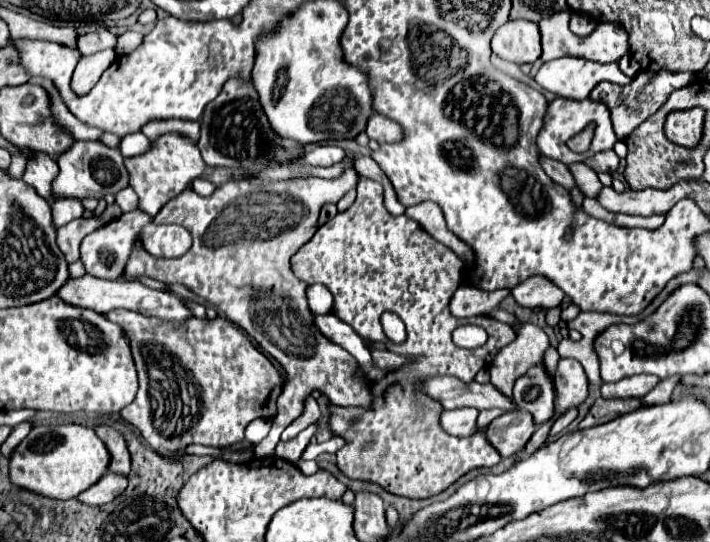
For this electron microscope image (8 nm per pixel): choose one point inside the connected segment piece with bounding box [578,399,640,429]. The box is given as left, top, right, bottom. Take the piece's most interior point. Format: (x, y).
(603, 410)

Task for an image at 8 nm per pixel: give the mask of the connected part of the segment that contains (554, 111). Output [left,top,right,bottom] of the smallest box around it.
[536,97,616,165]

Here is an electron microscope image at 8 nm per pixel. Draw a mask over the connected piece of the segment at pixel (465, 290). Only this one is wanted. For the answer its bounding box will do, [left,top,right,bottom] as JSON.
[450,283,518,325]

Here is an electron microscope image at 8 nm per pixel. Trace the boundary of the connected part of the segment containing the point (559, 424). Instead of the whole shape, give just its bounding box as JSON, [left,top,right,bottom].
[550,409,578,435]

